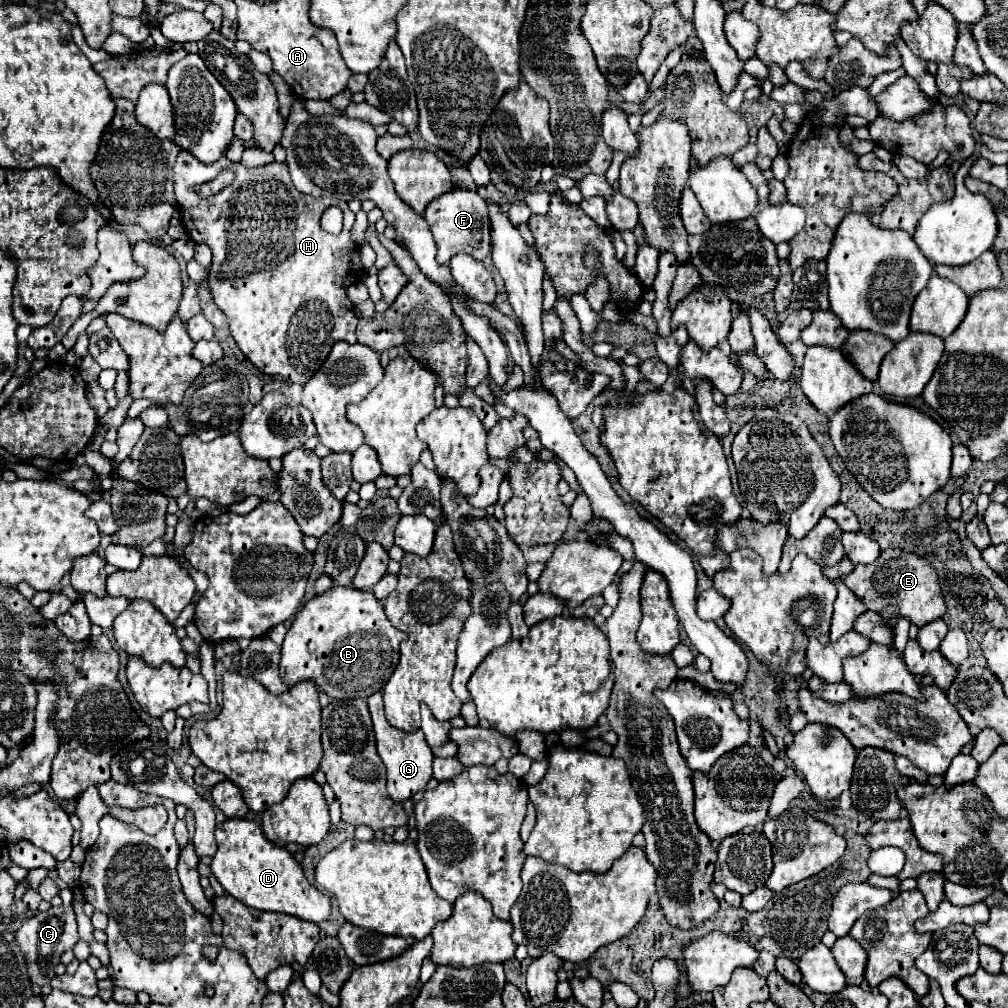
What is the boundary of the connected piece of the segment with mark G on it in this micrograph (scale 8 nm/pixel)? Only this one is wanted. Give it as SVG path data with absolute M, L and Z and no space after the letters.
M376 692L368 698L368 710L372 716L378 754L386 766L386 772L388 772L388 794L390 794L390 798L396 802L402 802L402 800L412 798L416 792L426 790L426 784L432 778L434 756L430 752L430 746L424 742L424 734L422 732L402 732L402 730L392 728L384 716L384 704L382 704L380 692Z

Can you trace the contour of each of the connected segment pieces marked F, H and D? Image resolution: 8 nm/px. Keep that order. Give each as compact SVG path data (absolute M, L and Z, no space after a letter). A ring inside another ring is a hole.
M450 190L448 194L432 200L428 210L424 212L424 220L434 234L434 242L438 246L436 262L448 264L452 256L466 252L476 260L484 260L490 256L490 222L488 222L488 204L478 192L470 190Z
M182 150L174 166L174 192L186 234L194 242L208 244L212 250L208 286L214 304L228 316L232 338L260 372L268 376L280 376L288 384L304 386L308 378L312 378L312 374L320 370L334 342L344 340L348 344L356 344L358 316L354 314L352 302L346 298L346 288L358 280L358 266L362 270L358 248L350 240L354 214L344 200L332 202L328 198L312 198L308 194L300 194L290 180L286 164L266 164L264 180L256 180L256 174L252 172L246 174L242 170L242 164L232 164L226 156L222 156L220 162L212 166L214 170L234 170L236 182L232 182L228 190L222 190L212 198L200 198L196 194L196 186L200 184L200 162L192 154ZM330 206L338 206L344 214L344 230L338 236L328 234L320 228L320 218Z
M244 818L224 820L216 826L216 842L218 852L214 854L210 868L230 896L250 908L284 912L314 924L320 924L328 918L330 898L306 880L302 866L286 848L276 846L264 838L256 822Z

